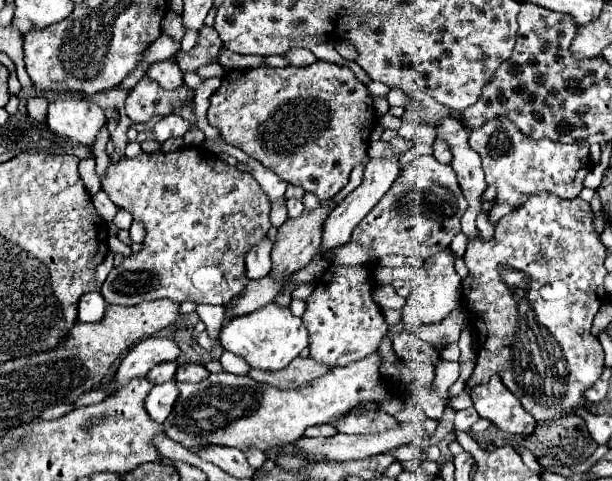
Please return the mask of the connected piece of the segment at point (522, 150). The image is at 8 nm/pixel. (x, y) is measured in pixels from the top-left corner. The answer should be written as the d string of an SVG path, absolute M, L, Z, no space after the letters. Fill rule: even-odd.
M506 115L490 119L484 127L470 129L468 145L482 157L486 183L498 189L498 201L514 207L522 195L536 195L542 191L550 191L562 199L576 199L592 165L588 147L552 143L550 139L532 139Z

